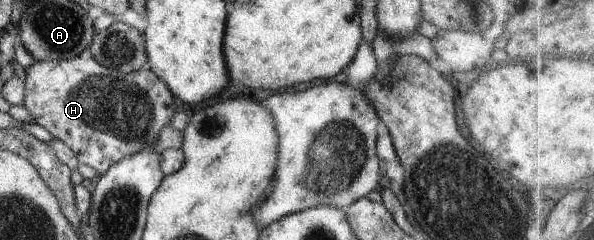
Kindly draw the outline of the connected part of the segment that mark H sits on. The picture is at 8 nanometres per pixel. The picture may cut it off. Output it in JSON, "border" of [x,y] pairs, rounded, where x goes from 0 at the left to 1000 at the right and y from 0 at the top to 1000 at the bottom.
{"border":[[[141,221],[120,246],[61,254],[42,296],[42,396],[35,433],[54,500],[120,617],[133,683],[148,688],[170,729],[212,650],[256,617],[269,538],[286,513],[296,446],[286,371],[249,279],[207,304],[172,275],[158,238]]]}

